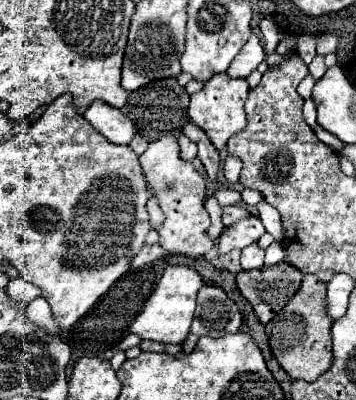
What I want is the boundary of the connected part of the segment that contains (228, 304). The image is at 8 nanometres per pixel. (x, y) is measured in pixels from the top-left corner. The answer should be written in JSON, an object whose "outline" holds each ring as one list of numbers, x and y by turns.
{"outline":[[204,285,198,295,198,307,194,313,192,329,184,341,184,353,192,353,196,341,204,335,220,337,222,333,238,333,242,315,236,303,216,285]]}

